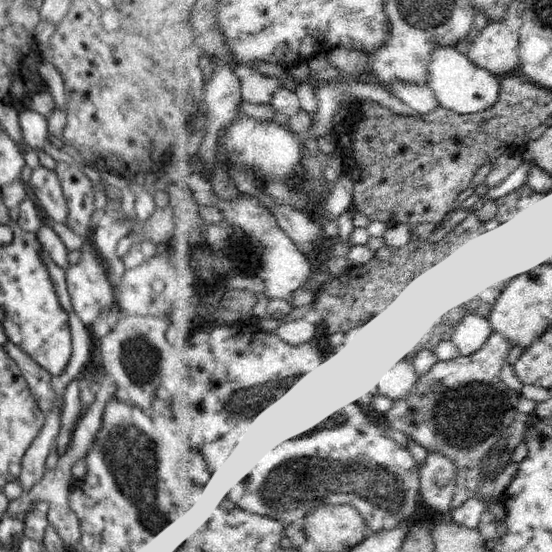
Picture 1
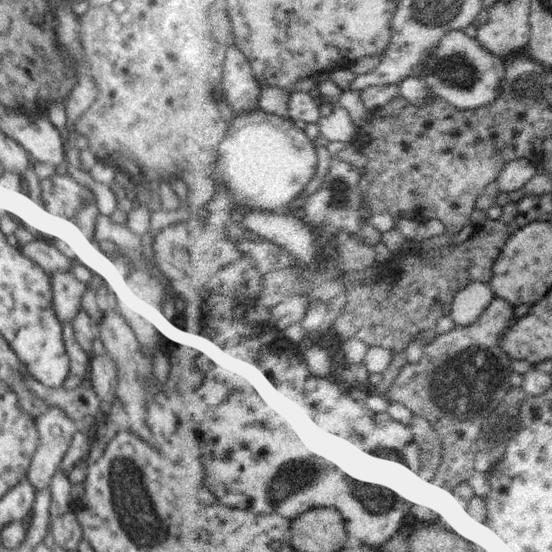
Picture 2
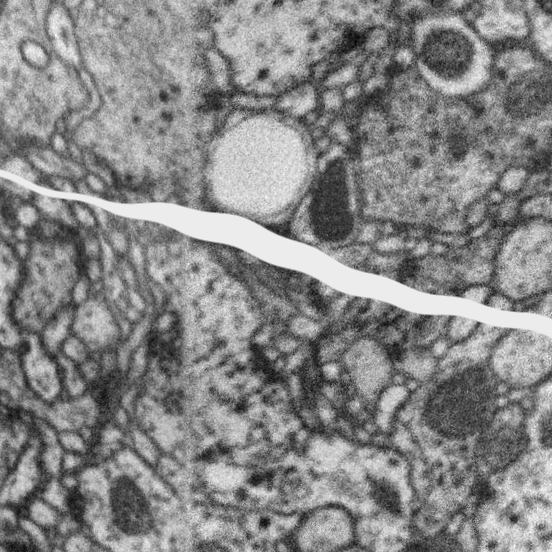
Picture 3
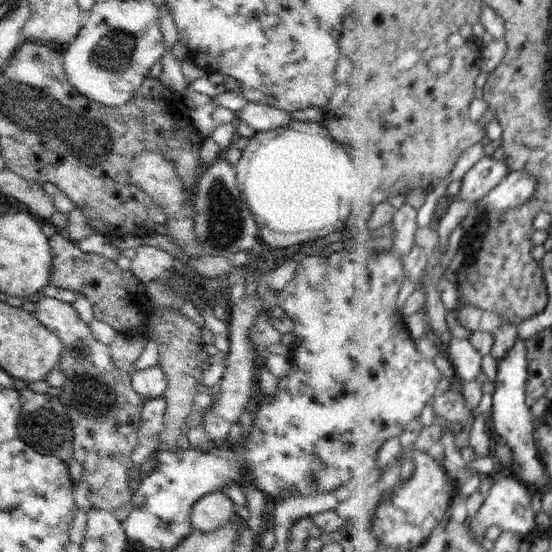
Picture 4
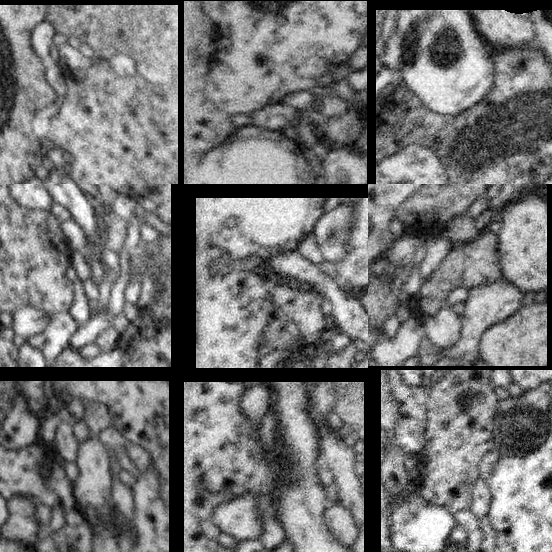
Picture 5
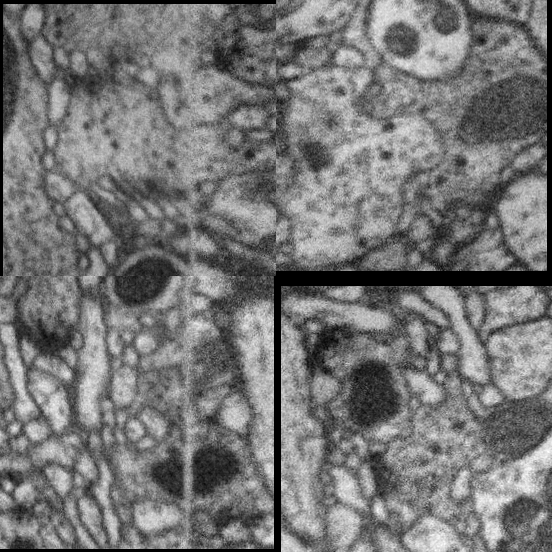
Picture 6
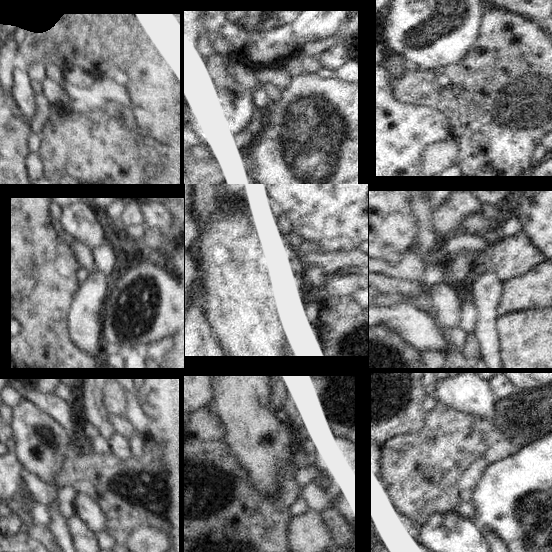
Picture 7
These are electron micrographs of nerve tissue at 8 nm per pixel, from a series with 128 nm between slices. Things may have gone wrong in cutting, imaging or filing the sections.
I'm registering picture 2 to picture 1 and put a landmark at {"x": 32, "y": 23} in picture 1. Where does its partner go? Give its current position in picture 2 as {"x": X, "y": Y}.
{"x": 47, "y": 22}

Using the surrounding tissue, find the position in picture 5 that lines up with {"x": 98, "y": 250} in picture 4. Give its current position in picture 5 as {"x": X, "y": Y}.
{"x": 447, "y": 248}

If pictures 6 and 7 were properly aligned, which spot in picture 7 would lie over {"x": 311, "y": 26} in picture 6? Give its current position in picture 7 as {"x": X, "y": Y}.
{"x": 309, "y": 41}

